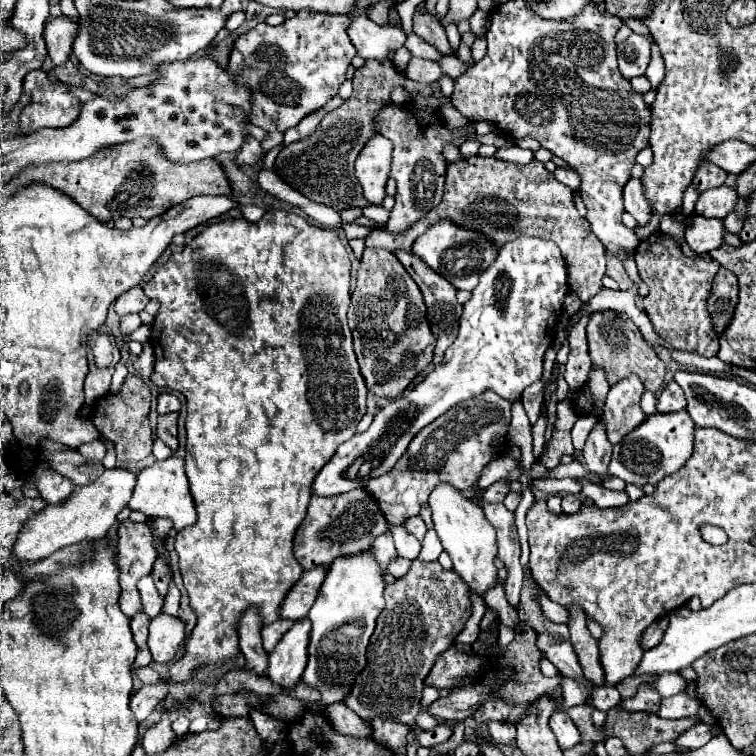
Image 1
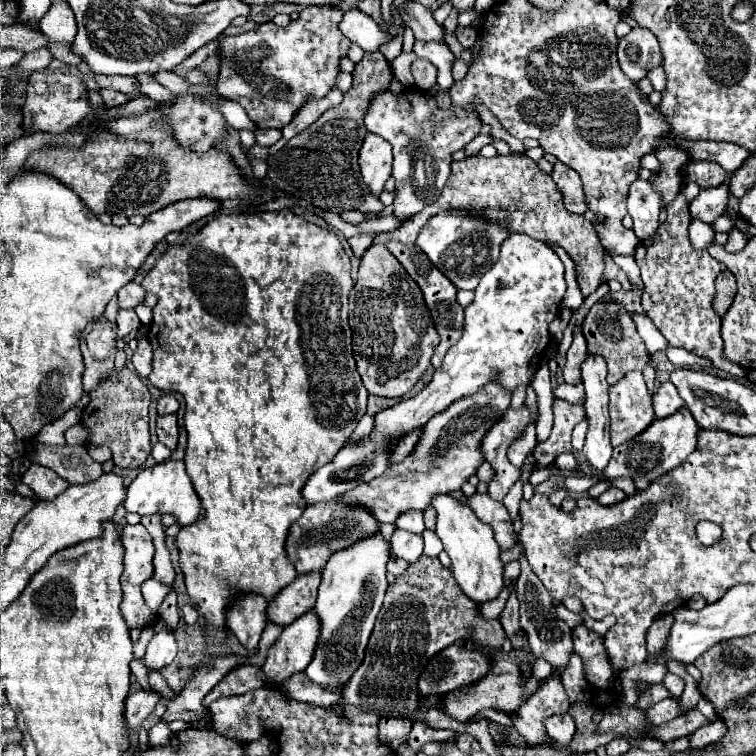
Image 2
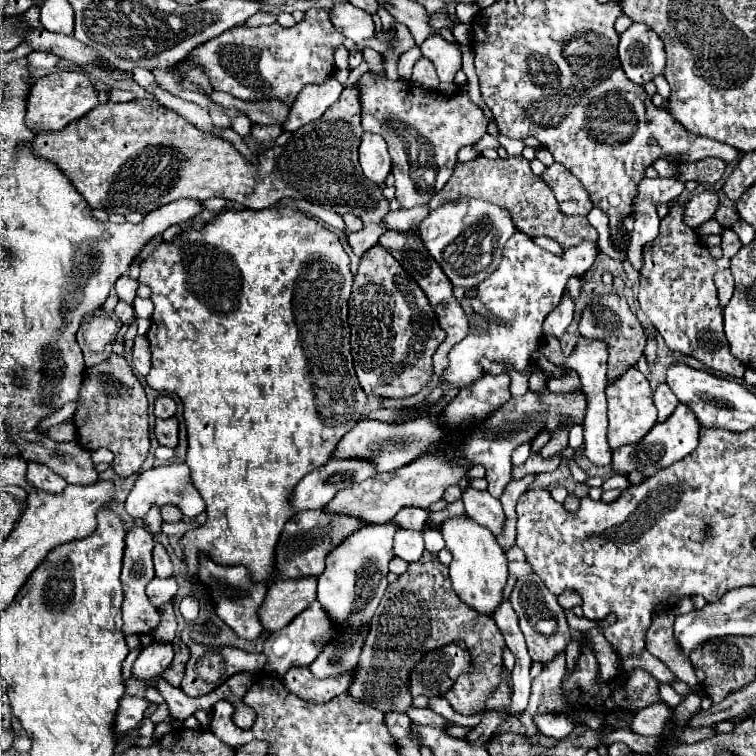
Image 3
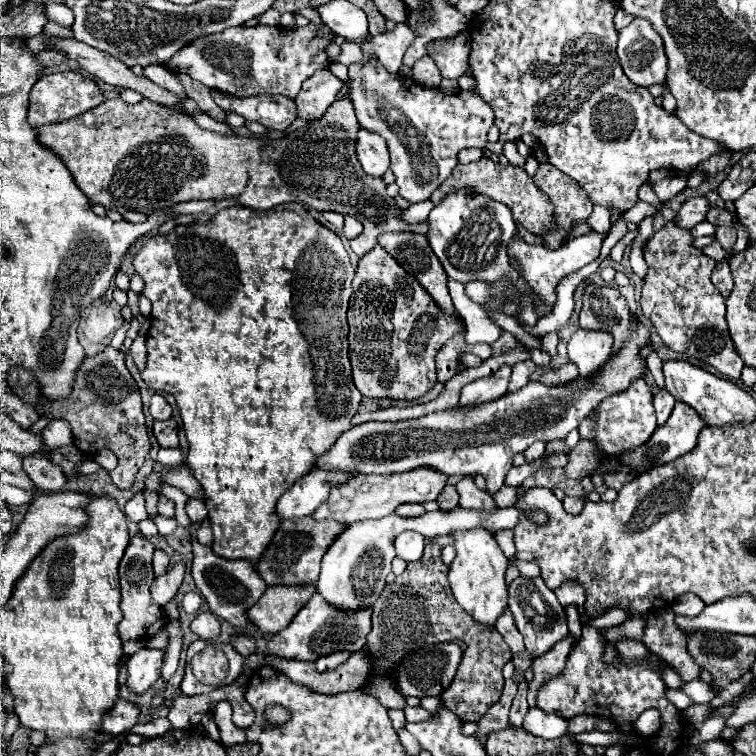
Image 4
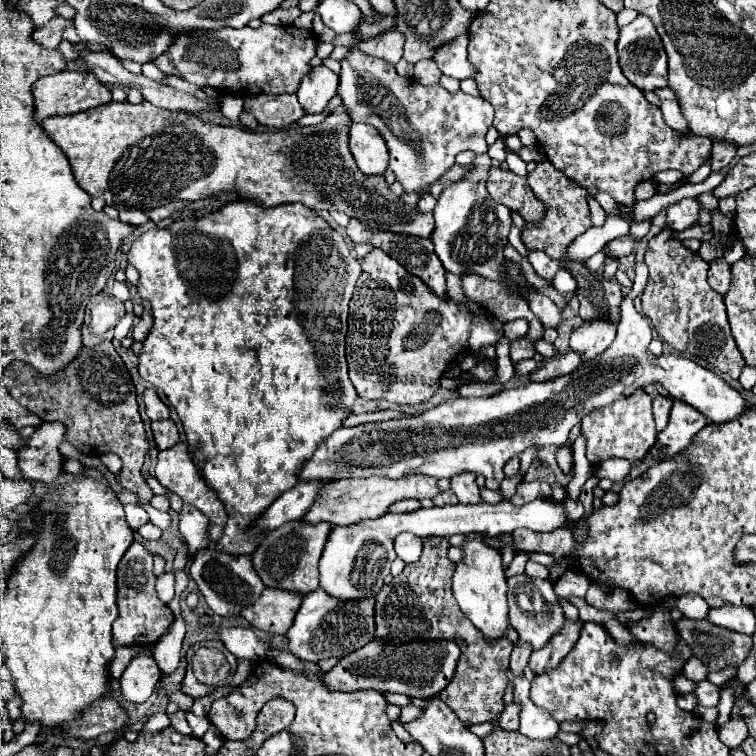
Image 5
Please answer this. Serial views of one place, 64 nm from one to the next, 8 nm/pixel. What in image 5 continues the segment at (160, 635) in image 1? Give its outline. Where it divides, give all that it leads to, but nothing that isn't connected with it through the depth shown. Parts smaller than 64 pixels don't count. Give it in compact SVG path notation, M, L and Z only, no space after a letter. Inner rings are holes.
M136 656L120 676L120 692L128 702L140 704L150 698L160 680L160 670L152 656Z

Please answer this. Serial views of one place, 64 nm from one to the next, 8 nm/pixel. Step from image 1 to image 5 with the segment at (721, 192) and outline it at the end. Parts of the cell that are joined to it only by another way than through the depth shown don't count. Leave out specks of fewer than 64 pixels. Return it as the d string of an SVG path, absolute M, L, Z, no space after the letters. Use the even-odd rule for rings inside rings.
M684 198L672 206L666 208L666 226L674 232L682 232L698 220L700 204L696 198Z

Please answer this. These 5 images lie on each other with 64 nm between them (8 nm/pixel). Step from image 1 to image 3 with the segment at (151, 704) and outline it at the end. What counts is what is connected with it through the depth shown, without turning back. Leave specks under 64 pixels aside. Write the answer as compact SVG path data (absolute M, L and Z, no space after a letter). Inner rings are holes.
M124 696L120 700L120 706L114 716L114 730L116 732L128 732L138 728L138 724L144 718L144 710L148 708L146 698L136 698L136 696Z

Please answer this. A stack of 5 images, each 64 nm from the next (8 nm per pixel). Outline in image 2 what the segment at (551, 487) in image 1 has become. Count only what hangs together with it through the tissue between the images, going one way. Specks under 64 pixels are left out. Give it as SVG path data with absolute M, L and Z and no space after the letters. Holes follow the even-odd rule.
M570 476L570 478L566 478L564 488L566 488L570 494L578 496L578 494L582 494L582 492L588 492L596 482L598 482L596 478L576 478L576 476Z

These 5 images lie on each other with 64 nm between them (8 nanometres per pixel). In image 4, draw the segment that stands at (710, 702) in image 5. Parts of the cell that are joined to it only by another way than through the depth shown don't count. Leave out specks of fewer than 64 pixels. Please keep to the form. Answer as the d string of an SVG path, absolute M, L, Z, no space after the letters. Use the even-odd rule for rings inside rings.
M694 680L694 682L686 682L686 686L682 688L696 704L710 704L712 700L714 700L714 696L716 696L716 690L710 686L710 684L706 684L704 680Z

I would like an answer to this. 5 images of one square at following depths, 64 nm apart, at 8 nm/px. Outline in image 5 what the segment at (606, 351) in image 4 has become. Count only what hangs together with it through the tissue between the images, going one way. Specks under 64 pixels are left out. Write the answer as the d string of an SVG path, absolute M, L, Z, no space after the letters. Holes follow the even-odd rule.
M584 320L580 328L576 328L570 336L570 350L582 354L582 360L590 360L598 352L604 352L616 336L614 320Z

